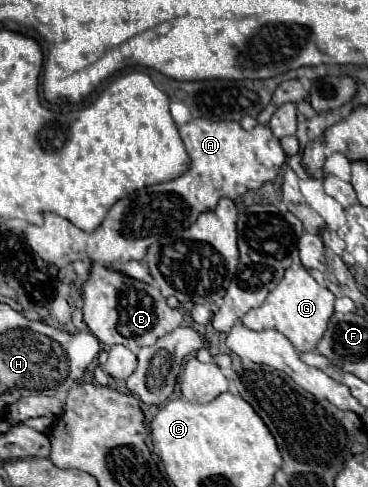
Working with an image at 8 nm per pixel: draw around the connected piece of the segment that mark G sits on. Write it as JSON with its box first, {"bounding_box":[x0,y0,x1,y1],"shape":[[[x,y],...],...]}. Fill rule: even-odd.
{"bounding_box":[242,268,334,352],"shape":[[[288,268],[280,284],[266,296],[264,304],[258,308],[252,308],[246,316],[242,316],[244,326],[252,330],[264,330],[272,328],[282,332],[300,352],[314,350],[320,342],[320,336],[324,336],[328,320],[334,314],[334,294],[320,286],[306,268]]]}

